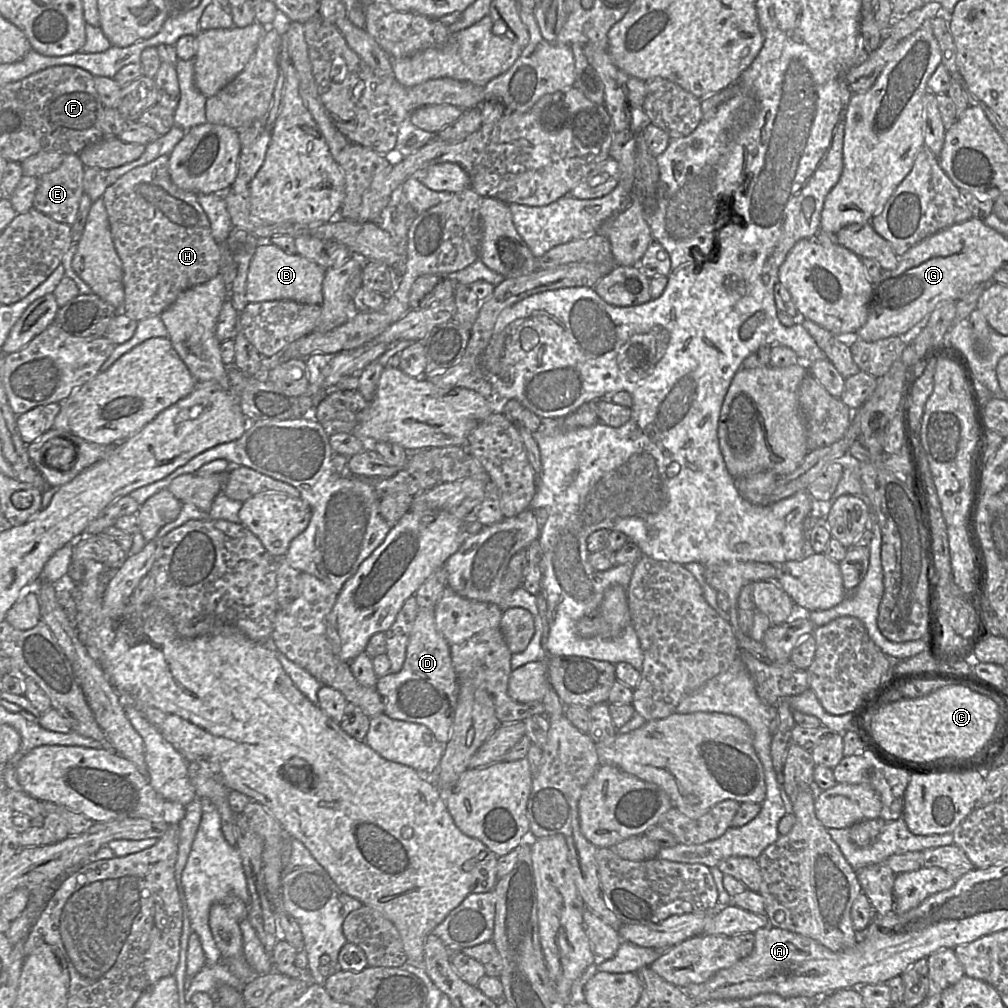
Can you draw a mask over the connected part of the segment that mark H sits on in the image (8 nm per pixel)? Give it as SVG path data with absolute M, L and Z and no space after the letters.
M169 156L138 166L115 183L103 196L115 250L122 262L124 301L121 311L136 321L159 316L185 290L205 283L219 273L221 245L214 239L209 219L197 202L197 195L173 183L169 174Z

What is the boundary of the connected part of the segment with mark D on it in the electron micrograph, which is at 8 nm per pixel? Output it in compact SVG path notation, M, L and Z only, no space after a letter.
M418 607L402 669L379 677L375 689L383 700L385 715L426 726L441 743L449 740L458 700L458 679L449 645L436 628L434 609Z

